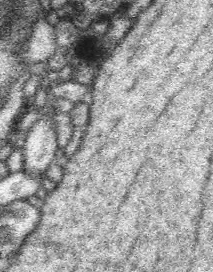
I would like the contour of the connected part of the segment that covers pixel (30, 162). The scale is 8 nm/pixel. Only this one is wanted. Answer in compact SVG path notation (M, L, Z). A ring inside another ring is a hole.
M52 109L52 112L42 115L24 134L23 170L32 176L46 174L54 160L54 154L58 152L57 134L53 123L56 113L58 112Z

